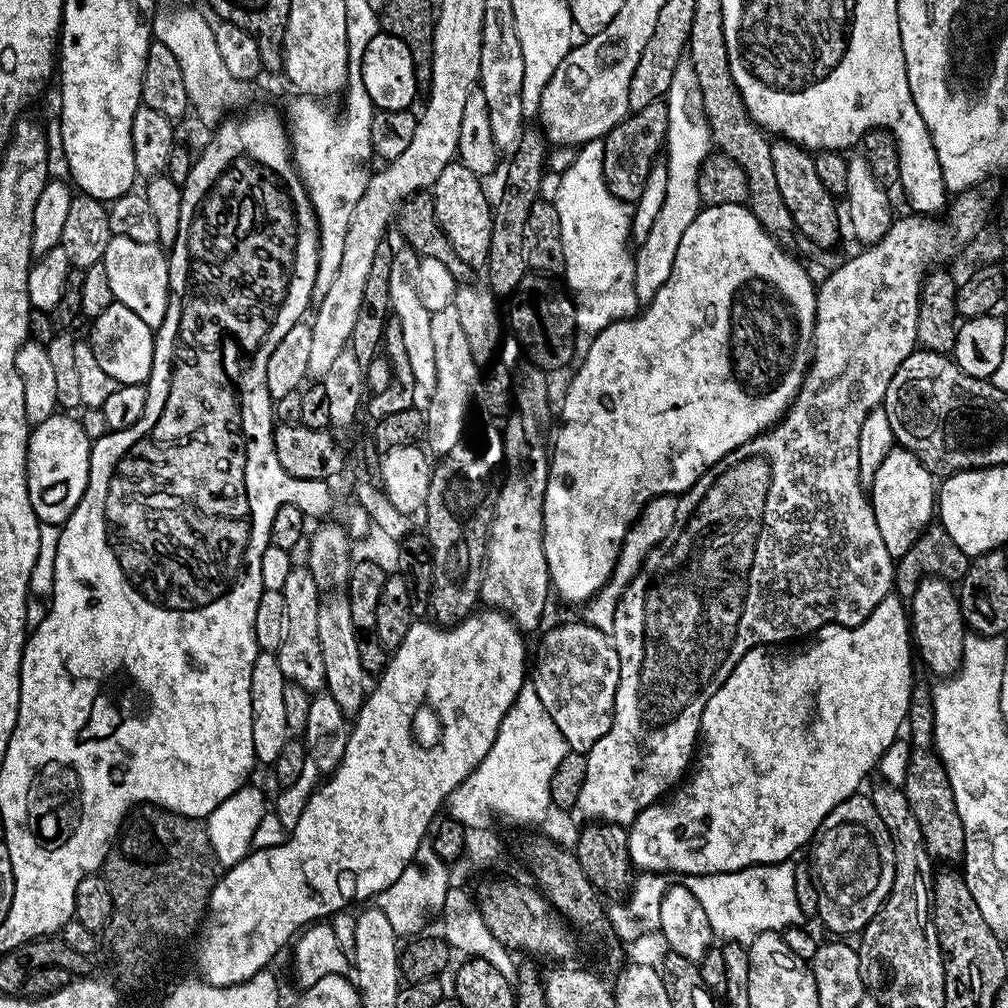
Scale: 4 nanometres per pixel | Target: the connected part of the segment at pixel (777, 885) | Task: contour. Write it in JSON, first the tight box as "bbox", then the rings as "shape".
{"bbox":[683,862,805,946],"shape":[[[785,862],[782,864],[755,864],[749,868],[743,868],[737,872],[711,872],[709,876],[686,876],[683,877],[683,884],[688,887],[690,894],[694,894],[694,898],[698,898],[698,902],[702,902],[702,910],[706,910],[706,918],[710,918],[710,926],[713,933],[717,937],[721,936],[721,941],[735,942],[745,946],[751,944],[754,938],[758,938],[758,934],[763,932],[779,932],[783,933],[784,929],[799,925],[805,919],[804,911],[798,906],[798,894],[794,894],[794,874],[796,868],[791,863]]]}

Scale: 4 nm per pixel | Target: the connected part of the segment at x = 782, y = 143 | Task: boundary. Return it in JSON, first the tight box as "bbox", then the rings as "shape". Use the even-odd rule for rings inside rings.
{"bbox":[770,138,842,248],"shape":[[[776,138],[771,141],[770,158],[774,162],[774,182],[778,182],[778,194],[782,194],[782,202],[786,202],[786,210],[790,210],[795,231],[804,236],[812,244],[820,248],[832,248],[840,236],[842,216],[836,213],[837,197],[832,195],[826,186],[822,186],[822,178],[818,178],[816,157],[809,149],[793,140]]]}

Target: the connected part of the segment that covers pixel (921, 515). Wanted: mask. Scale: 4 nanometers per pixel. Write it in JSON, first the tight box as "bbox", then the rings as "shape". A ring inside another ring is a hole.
{"bbox":[870,446,938,558],"shape":[[[893,446],[886,458],[882,458],[882,466],[878,466],[874,473],[870,503],[874,510],[874,522],[878,522],[878,531],[882,533],[882,543],[893,558],[899,558],[907,554],[924,529],[933,523],[938,508],[938,484],[912,452]]]}

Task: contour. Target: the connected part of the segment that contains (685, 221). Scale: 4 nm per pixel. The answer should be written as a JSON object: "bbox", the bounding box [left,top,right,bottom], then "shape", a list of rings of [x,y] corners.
{"bbox":[634,59,712,305],"shape":[[[690,59],[678,62],[678,70],[674,70],[674,78],[670,78],[670,86],[666,97],[668,105],[668,134],[666,137],[666,161],[669,170],[669,181],[666,187],[666,198],[662,208],[654,219],[650,234],[635,249],[634,290],[636,299],[646,305],[662,290],[666,278],[670,278],[670,270],[674,266],[674,254],[678,254],[678,242],[682,242],[682,234],[686,234],[686,226],[694,222],[700,213],[700,168],[706,158],[712,155],[712,131],[704,113],[702,90],[698,86],[698,74],[694,74],[694,66]]]}

